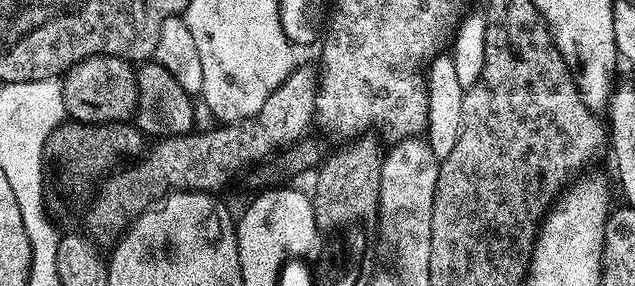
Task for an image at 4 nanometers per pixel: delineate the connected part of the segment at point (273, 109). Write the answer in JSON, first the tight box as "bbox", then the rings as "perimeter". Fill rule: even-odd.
{"bbox":[86,65,316,245],"perimeter":[[[299,65],[288,79],[281,81],[278,89],[269,93],[269,101],[265,101],[255,115],[240,119],[238,123],[215,125],[219,127],[204,135],[188,133],[160,138],[152,151],[150,148],[142,158],[128,166],[131,167],[128,171],[116,170],[106,180],[103,212],[86,216],[87,227],[92,235],[90,238],[96,244],[114,245],[123,238],[124,231],[156,201],[176,191],[219,193],[234,175],[241,174],[243,170],[246,172],[270,160],[280,149],[298,143],[308,134],[307,126],[310,128],[315,118],[316,94],[316,68]]]}

